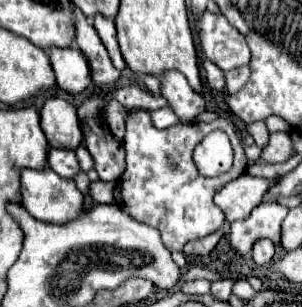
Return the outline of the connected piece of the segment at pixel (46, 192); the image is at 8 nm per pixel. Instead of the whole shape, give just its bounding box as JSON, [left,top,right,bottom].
[21,169,87,223]

